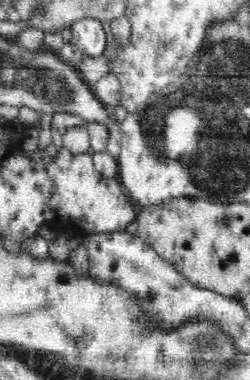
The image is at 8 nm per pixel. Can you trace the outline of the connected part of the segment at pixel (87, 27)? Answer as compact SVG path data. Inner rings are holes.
M84 18L71 25L72 40L84 55L100 57L106 47L106 31L102 22L94 18Z

